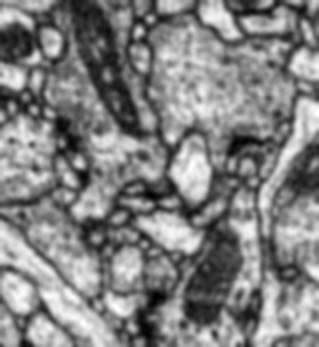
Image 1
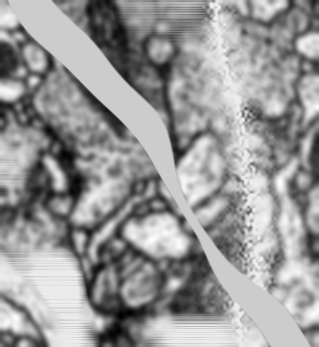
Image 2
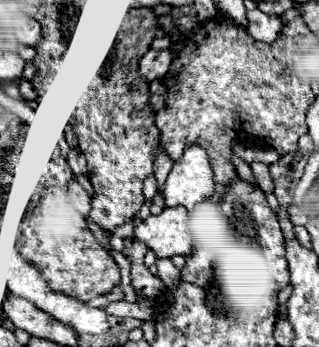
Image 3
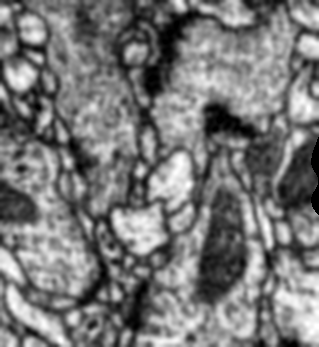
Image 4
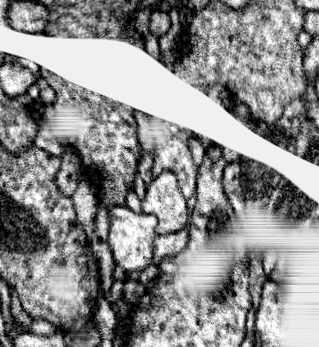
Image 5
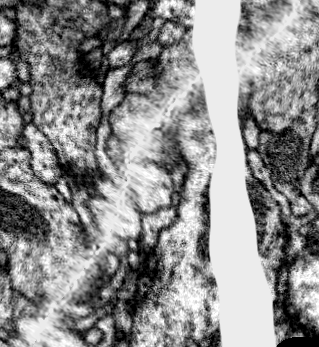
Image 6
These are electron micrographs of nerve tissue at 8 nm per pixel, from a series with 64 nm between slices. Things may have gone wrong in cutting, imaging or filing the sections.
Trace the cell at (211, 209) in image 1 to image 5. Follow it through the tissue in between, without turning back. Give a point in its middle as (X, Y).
(175, 244)

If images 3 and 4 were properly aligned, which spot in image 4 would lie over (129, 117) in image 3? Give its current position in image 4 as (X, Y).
(121, 103)

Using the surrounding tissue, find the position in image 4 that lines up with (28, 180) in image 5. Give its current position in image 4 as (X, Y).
(31, 171)

